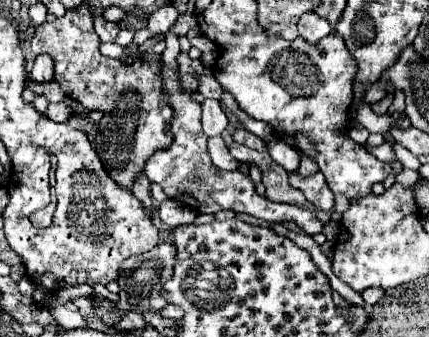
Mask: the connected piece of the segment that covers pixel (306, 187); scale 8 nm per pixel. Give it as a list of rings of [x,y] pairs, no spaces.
[[[290,173],[290,183],[294,187],[298,187],[316,209],[328,211],[328,213],[334,211],[334,195],[328,189],[328,183],[326,183],[322,173],[316,173],[316,175],[306,177],[306,179],[300,179],[298,173]]]

